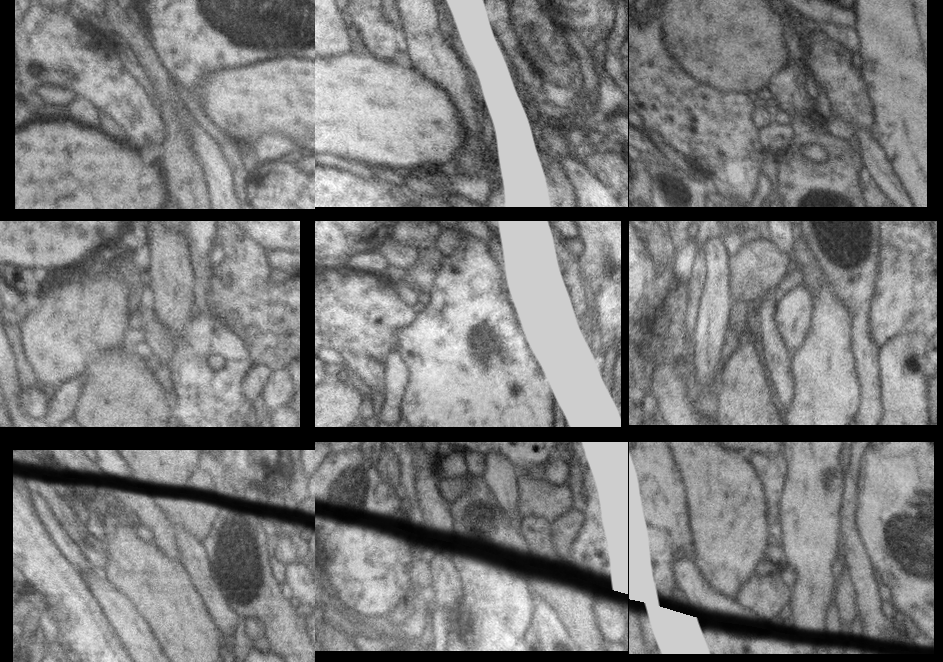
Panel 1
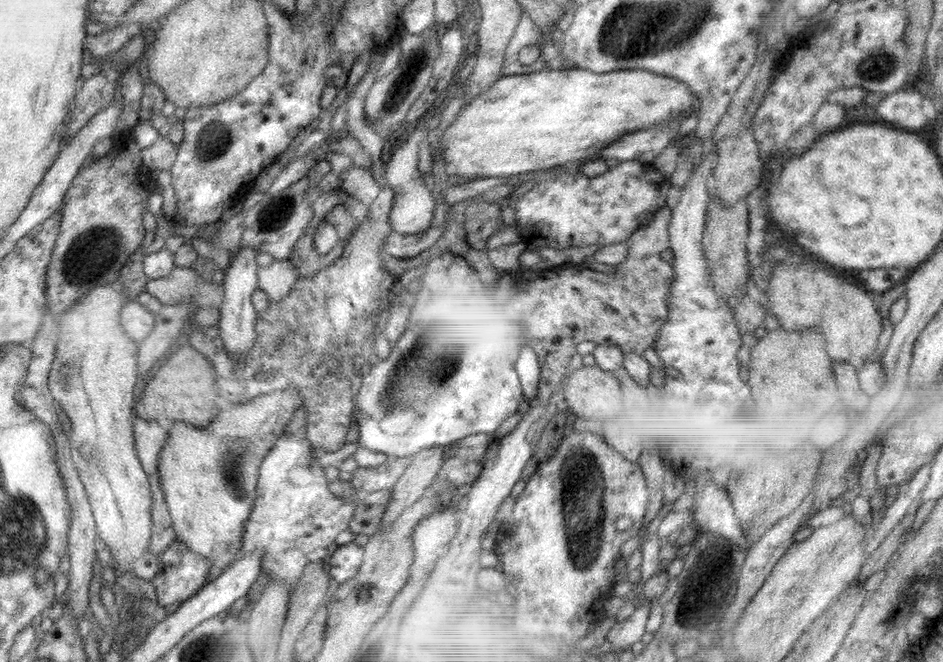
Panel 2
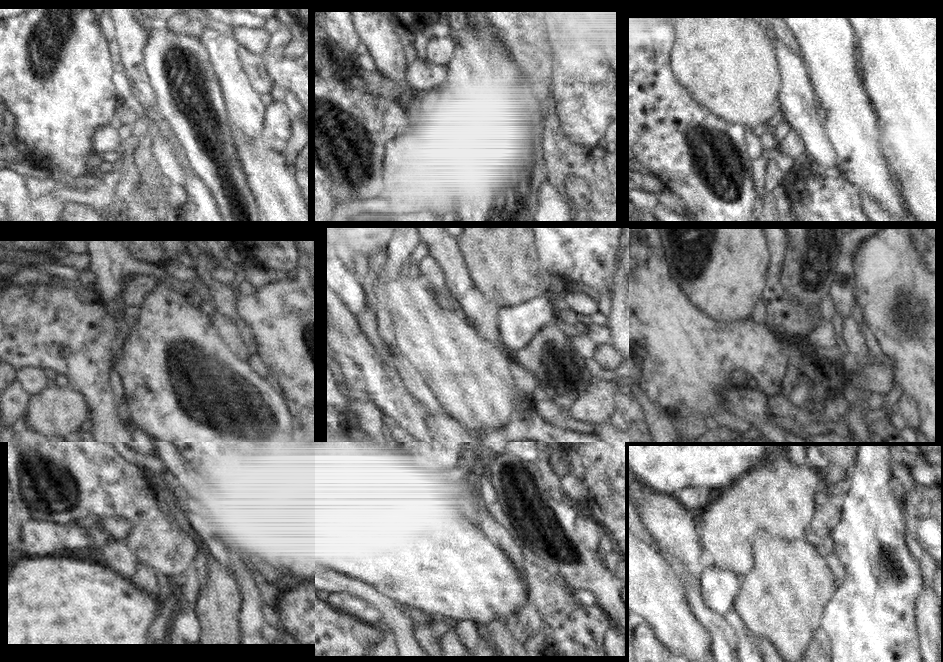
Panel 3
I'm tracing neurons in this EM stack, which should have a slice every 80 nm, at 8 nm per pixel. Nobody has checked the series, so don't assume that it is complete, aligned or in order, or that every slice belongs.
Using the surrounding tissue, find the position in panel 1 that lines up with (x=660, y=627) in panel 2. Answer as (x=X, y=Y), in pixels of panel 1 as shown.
(x=279, y=595)

